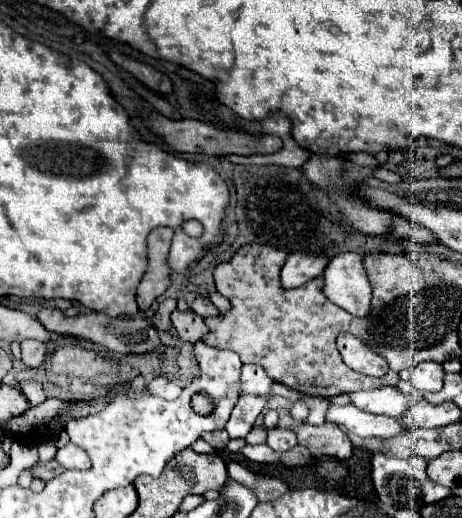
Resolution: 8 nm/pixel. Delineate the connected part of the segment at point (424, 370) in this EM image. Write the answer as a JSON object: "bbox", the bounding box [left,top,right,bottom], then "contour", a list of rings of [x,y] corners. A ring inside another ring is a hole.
{"bbox":[413,362,445,394],"contour":[[[421,362],[417,364],[413,370],[413,386],[417,392],[425,394],[425,392],[439,392],[443,386],[443,376],[445,370],[441,364],[437,362]]]}

